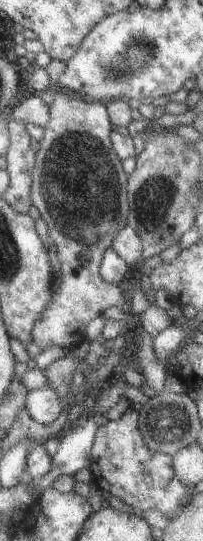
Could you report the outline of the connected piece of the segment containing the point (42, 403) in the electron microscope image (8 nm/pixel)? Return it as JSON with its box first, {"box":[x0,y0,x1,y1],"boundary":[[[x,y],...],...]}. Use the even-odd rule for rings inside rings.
{"box":[24,385,62,425],"boundary":[[[50,385],[29,390],[24,397],[24,408],[30,419],[44,425],[52,423],[62,411],[60,397]]]}

